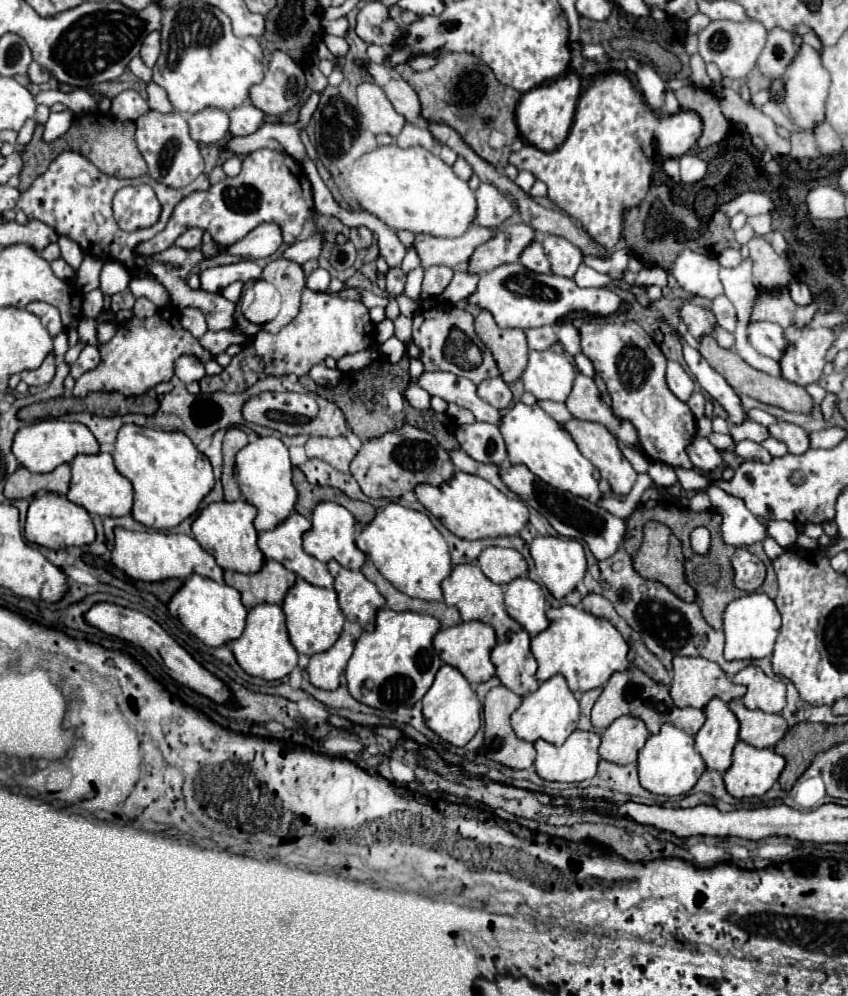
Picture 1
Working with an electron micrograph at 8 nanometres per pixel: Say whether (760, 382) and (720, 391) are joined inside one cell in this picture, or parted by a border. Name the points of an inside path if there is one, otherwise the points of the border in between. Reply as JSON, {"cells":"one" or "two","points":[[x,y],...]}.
{"cells":"two","points":[[698,349],[699,353],[707,360],[707,363],[715,371],[718,371],[739,394]]}

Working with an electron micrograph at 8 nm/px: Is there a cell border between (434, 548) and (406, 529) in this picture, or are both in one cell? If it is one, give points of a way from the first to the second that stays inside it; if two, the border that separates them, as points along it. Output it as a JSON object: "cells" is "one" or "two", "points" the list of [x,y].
{"cells":"one","points":[[434,542]]}

